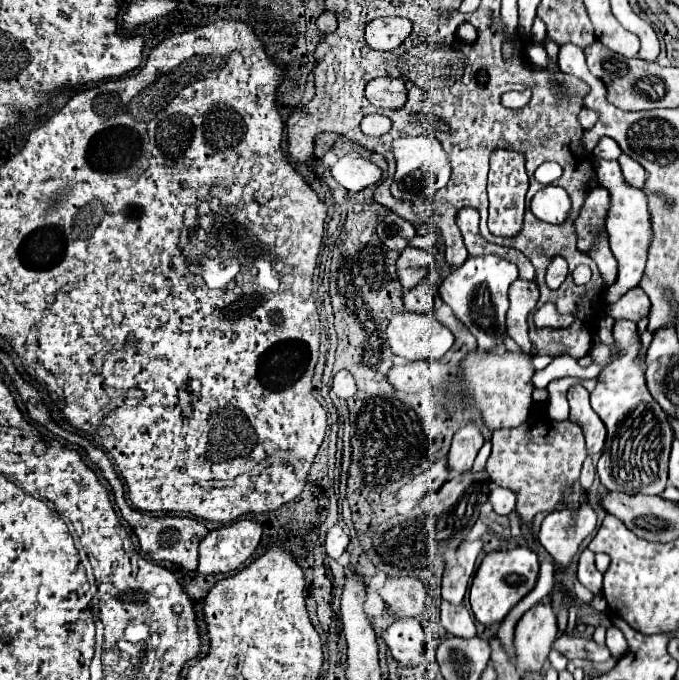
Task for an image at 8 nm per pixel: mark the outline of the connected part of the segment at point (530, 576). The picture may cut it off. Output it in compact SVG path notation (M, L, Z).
M515 547L511 551L491 551L481 561L473 583L471 583L471 609L479 623L495 625L505 619L505 615L515 607L533 587L539 575L539 559L529 547Z

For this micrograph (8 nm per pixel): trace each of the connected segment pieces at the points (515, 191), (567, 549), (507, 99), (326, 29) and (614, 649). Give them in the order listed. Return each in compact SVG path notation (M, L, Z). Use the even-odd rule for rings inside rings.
M493 151L491 155L491 169L489 169L489 229L495 235L515 237L523 229L523 213L525 213L525 193L529 189L525 161L521 153L515 151Z
M583 495L580 505L577 515L571 515L569 511L553 511L541 523L539 543L553 557L559 571L569 567L583 539L593 533L597 523L597 513L589 505L587 495Z
M526 89L523 92L512 91L504 93L501 96L503 106L510 109L519 109L527 104L527 100L531 97L531 89Z
M323 11L317 19L317 27L323 33L333 33L337 29L337 15L333 11Z
M617 627L607 629L607 647L609 647L613 659L619 659L619 657L623 657L623 653L627 653L627 641L625 641L623 633L619 633Z

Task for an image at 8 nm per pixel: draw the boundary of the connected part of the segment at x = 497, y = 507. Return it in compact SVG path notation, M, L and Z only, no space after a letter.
M495 487L489 493L489 503L493 505L493 511L497 515L509 515L511 511L515 511L515 493L503 487Z

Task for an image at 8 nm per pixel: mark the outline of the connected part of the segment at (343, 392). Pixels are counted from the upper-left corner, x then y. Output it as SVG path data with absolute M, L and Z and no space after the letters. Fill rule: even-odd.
M339 371L335 373L333 377L333 391L337 393L337 397L341 399L349 399L351 395L355 395L357 391L357 385L355 385L355 379L349 371Z

